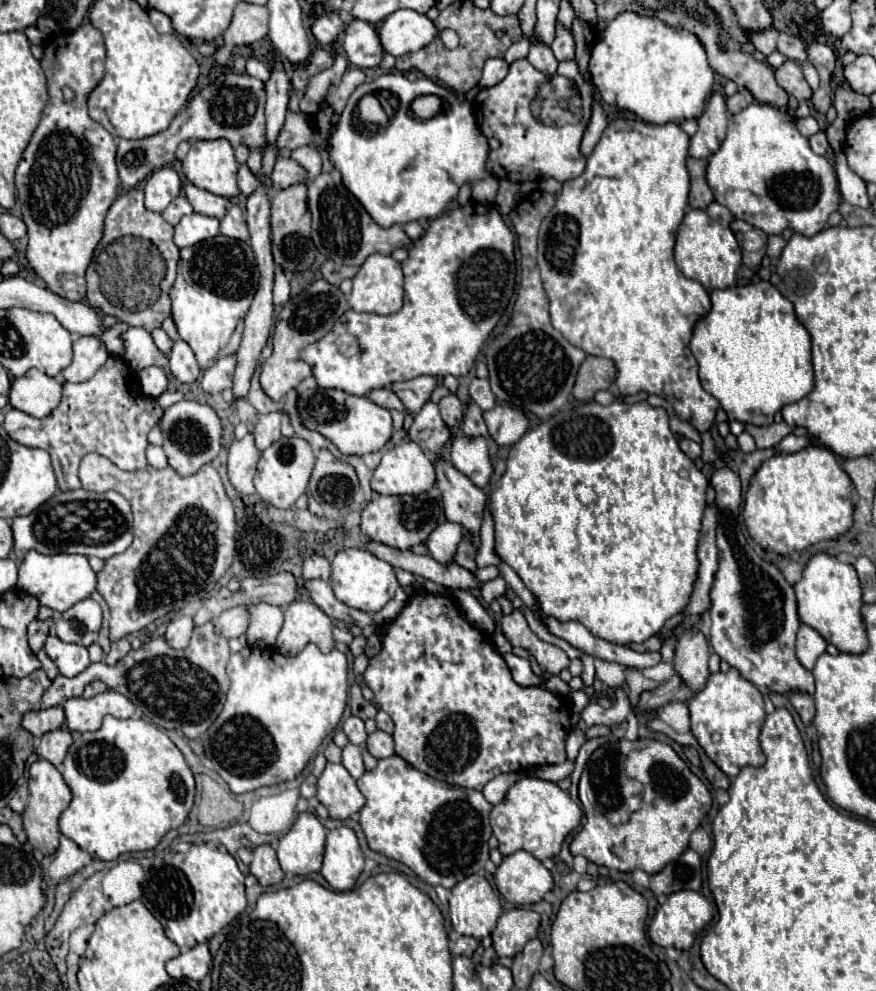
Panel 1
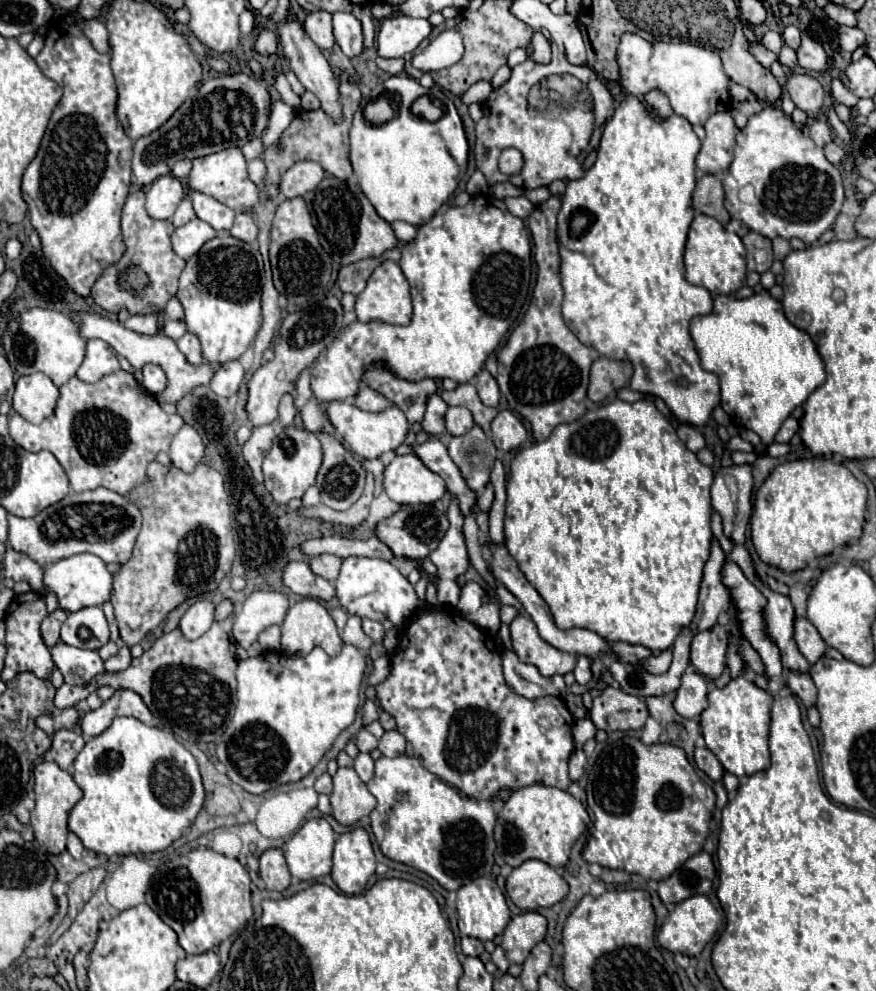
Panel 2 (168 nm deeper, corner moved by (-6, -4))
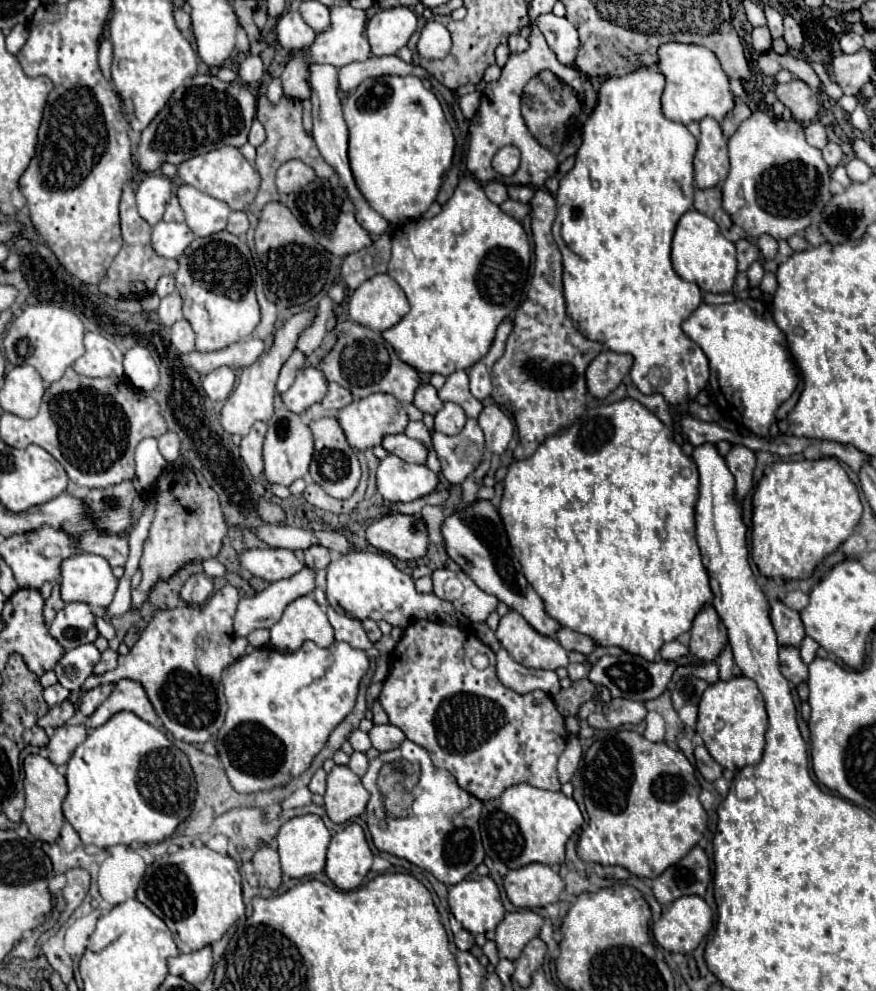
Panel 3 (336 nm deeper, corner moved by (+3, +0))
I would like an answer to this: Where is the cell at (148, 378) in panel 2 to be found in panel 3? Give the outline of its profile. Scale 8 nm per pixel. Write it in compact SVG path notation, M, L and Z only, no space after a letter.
M134 346L124 354L124 376L138 392L152 392L158 386L158 366L148 348Z

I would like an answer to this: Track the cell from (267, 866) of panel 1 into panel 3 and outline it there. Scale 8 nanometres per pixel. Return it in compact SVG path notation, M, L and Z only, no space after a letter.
M262 846L260 850L256 850L254 858L252 858L258 882L262 888L272 888L276 890L282 882L282 872L280 872L280 860L278 860L278 852L270 846Z

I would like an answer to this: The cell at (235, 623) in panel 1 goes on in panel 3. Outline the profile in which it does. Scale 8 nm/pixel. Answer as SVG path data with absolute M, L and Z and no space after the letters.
M302 568L298 574L286 578L286 580L278 580L272 582L266 590L254 594L254 596L246 596L240 600L238 604L238 612L234 616L234 634L236 636L248 636L252 630L256 628L270 628L272 624L276 624L284 612L284 608L294 602L300 596L310 594L316 588L316 570L314 568Z

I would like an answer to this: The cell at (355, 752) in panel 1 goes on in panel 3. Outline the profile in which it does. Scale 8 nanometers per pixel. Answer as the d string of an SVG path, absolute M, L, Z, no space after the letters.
M354 752L354 754L350 756L348 768L354 770L358 776L364 776L364 772L368 770L368 758L366 758L362 752Z

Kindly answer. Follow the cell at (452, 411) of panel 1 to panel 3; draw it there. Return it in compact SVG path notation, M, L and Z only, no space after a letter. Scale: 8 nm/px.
M446 402L444 408L436 414L436 424L434 424L434 430L440 432L440 434L448 434L448 436L454 436L458 434L466 424L466 414L464 410L454 404L454 402Z

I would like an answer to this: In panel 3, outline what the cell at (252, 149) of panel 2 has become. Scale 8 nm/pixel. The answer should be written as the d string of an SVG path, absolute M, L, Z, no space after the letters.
M254 120L254 124L252 124L252 130L250 130L250 144L252 146L260 146L262 142L264 142L264 138L266 138L266 132L264 132L264 126L258 122L258 120Z

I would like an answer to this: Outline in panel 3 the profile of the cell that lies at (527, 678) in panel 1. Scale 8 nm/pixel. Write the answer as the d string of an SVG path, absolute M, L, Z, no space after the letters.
M504 648L496 652L496 658L498 658L498 678L514 692L526 694L532 690L542 690L550 696L556 696L560 692L560 680L556 672L526 668L512 660Z

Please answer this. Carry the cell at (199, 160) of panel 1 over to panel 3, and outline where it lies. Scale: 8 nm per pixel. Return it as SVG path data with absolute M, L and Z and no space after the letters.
M222 146L214 152L202 154L202 156L194 156L186 162L182 162L178 166L178 176L182 178L184 184L190 184L194 188L198 188L200 192L226 202L232 210L244 210L250 206L250 202L254 200L258 186L260 186L260 176L258 170L240 154L238 148L234 146Z

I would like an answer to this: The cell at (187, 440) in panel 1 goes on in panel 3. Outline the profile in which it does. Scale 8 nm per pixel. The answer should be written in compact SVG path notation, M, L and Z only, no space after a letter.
M166 432L158 438L158 450L160 454L166 458L166 462L174 462L180 458L180 444L178 444L178 436L174 436L174 432Z

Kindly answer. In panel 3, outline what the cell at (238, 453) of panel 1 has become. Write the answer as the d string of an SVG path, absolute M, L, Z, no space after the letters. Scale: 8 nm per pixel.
M256 422L250 430L250 434L246 434L242 438L240 444L240 454L242 460L246 462L246 466L250 468L250 472L254 476L260 476L264 470L262 464L262 444L264 444L264 436L266 436L266 424L264 422Z

